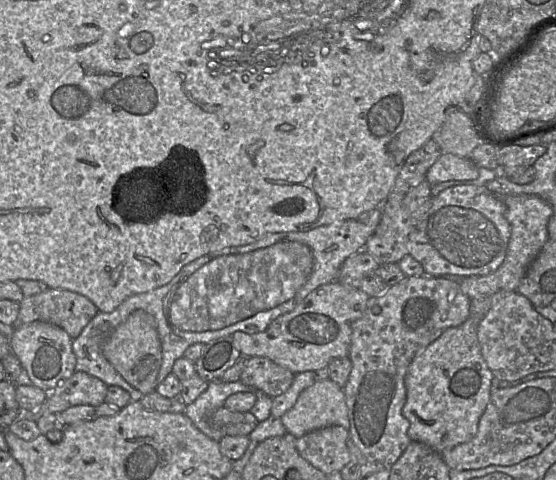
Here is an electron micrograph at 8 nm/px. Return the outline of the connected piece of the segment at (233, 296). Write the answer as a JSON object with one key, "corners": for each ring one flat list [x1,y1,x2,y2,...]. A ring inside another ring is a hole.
{"corners":[[374,208,356,219,320,226,309,231,268,234,254,243,230,247,200,257,185,265,166,285,127,298,110,313,98,311,80,335,72,340,76,357,75,370,94,376,107,386,121,387,130,394,132,401,139,401,143,394,125,381,102,353,103,342,132,312,143,310,154,318,162,350,162,363,156,379,158,385,171,373,173,364,183,357,189,346,196,343,208,344,235,332,263,332,275,319,295,309,313,290,338,280,343,262,365,247,380,219,381,208]]}

